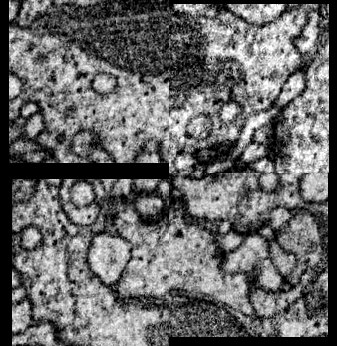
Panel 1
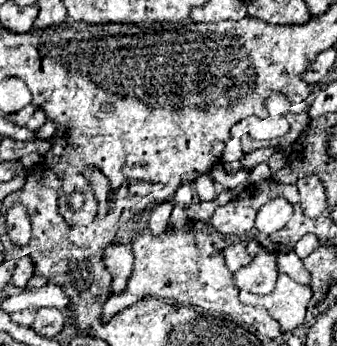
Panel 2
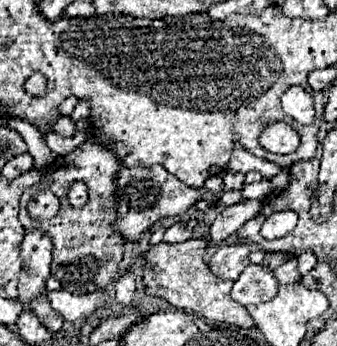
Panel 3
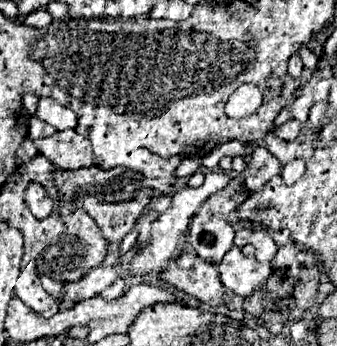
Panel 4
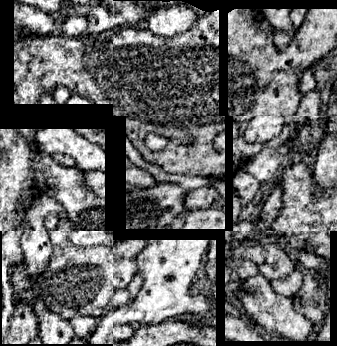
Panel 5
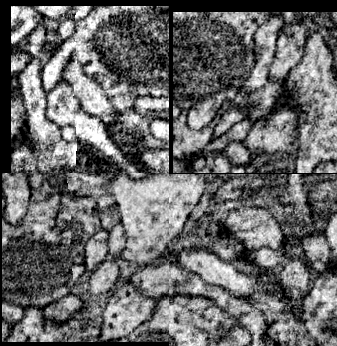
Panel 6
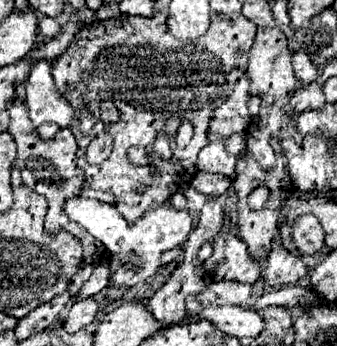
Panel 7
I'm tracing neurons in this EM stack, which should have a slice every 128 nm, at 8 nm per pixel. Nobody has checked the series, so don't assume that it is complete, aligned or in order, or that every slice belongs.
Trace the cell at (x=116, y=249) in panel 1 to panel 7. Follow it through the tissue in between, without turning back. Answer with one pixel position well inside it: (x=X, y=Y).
(x=83, y=313)

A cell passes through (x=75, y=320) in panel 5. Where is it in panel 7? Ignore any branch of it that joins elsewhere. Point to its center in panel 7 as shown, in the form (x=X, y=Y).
(x=42, y=318)

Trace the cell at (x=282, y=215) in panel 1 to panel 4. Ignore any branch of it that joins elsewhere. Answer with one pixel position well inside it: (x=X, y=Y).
(x=286, y=255)

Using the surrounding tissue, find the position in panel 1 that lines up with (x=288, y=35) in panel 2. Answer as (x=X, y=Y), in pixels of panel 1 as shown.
(x=263, y=13)

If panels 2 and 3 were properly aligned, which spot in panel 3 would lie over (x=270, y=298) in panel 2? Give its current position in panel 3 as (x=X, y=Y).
(x=275, y=310)

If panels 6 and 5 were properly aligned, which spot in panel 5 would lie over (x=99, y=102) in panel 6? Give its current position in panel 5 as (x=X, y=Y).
(x=89, y=154)

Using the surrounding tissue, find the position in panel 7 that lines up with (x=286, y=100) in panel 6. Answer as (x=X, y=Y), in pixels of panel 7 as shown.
(x=270, y=126)

